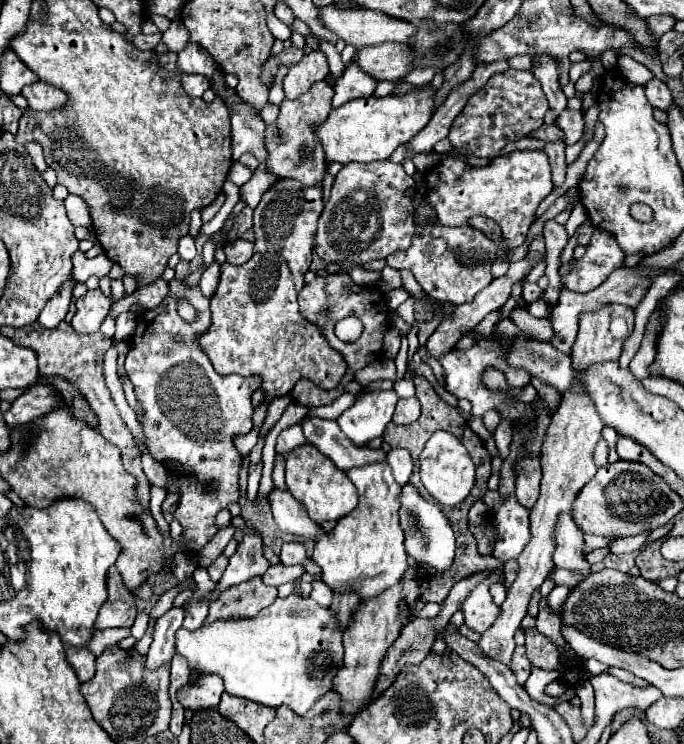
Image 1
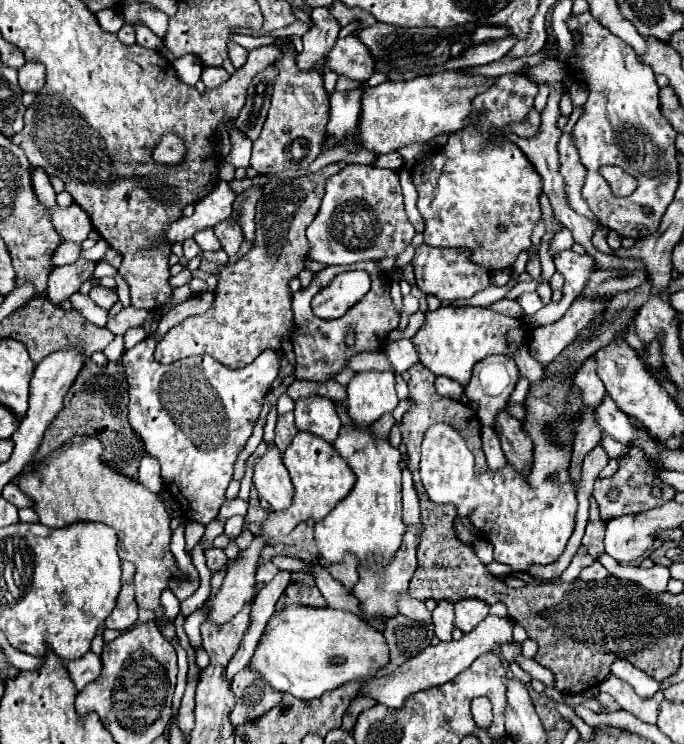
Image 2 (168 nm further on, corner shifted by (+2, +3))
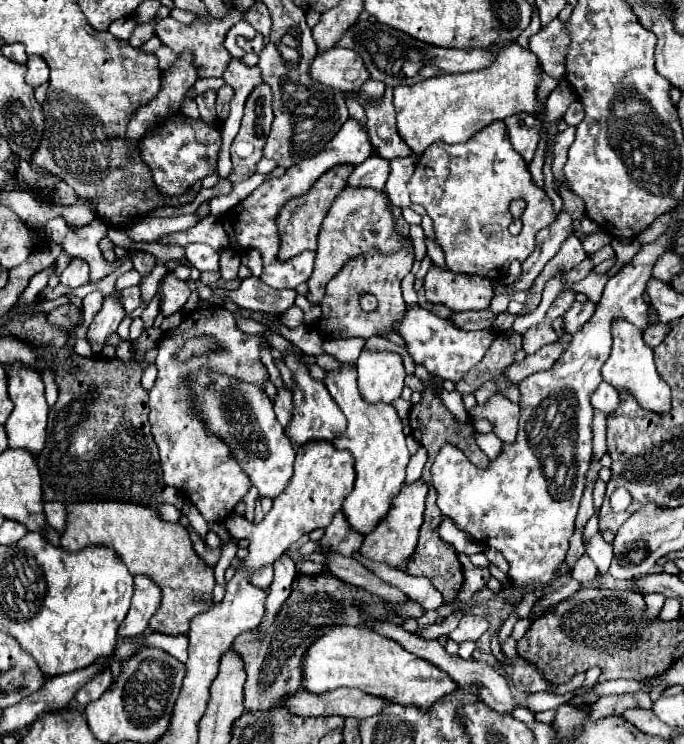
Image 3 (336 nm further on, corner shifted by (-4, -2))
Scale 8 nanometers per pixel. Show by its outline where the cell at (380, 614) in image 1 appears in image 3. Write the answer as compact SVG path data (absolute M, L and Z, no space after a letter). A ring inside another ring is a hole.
M418 480L414 484L404 484L404 488L396 496L388 516L378 524L378 528L374 532L370 532L364 538L360 554L372 562L382 562L396 570L404 570L406 564L410 562L410 556L416 552L416 546L418 546L418 532L422 526L426 492L428 492L428 486L422 484L422 480Z

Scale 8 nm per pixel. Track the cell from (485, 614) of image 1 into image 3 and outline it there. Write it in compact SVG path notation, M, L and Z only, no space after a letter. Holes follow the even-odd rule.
M462 616L458 628L450 632L450 638L454 642L466 642L466 640L478 640L488 630L488 620L484 616Z

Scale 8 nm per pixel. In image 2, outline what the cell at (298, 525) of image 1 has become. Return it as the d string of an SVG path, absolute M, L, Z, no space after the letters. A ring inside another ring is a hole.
M274 443L266 445L266 453L254 461L252 483L274 511L284 511L292 503L290 475L282 463L282 451Z

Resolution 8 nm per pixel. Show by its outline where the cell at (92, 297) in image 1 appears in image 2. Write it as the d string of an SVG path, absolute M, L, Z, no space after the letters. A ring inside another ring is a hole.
M98 285L98 287L92 287L92 291L90 291L90 299L92 299L98 307L110 311L112 305L118 301L118 295L114 293L114 289L106 289L106 287Z

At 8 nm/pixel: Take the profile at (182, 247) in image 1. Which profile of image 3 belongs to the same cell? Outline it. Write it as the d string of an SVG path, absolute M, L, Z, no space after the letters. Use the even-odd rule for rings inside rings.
M188 244L184 250L186 250L186 258L188 258L188 254L192 256L192 258L188 258L190 266L198 268L200 272L218 268L220 254L214 248L210 248L208 244Z

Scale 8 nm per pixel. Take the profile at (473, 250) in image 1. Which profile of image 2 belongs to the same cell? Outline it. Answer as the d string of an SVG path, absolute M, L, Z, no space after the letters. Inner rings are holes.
M422 245L416 249L414 257L414 275L416 285L422 293L434 295L440 301L456 301L456 299L470 299L478 291L486 289L490 285L490 279L482 267L476 267L474 263L468 263L468 255L464 251L444 251L444 249L432 249L428 245Z

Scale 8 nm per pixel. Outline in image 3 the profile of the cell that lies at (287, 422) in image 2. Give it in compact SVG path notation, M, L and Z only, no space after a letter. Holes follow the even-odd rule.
M290 388L278 390L278 396L274 400L274 412L276 412L276 418L282 424L282 428L286 428L286 424L290 422L292 410L294 410L294 404L292 404L292 392L290 392Z

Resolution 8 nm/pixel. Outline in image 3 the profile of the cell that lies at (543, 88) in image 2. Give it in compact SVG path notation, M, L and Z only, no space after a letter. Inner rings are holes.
M558 18L530 38L530 50L538 56L542 70L554 80L562 80L564 76L566 52L570 44L568 38L570 36L566 32L566 24L560 22Z

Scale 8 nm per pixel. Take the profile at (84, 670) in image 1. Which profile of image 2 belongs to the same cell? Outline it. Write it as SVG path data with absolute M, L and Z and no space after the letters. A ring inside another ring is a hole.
M92 651L88 655L84 655L84 659L74 659L72 663L68 663L68 673L78 691L82 691L88 683L96 681L100 671L102 671L102 661Z

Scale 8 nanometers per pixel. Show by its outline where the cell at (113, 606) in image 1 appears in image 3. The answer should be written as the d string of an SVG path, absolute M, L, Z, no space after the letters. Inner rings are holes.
M134 576L134 596L128 610L128 616L118 628L118 634L124 638L140 636L148 628L148 620L160 604L160 590L148 576Z

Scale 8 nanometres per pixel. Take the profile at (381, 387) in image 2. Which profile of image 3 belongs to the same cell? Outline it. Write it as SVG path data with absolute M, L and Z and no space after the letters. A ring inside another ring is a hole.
M362 352L356 360L358 390L368 404L392 404L404 388L402 356L394 352Z

